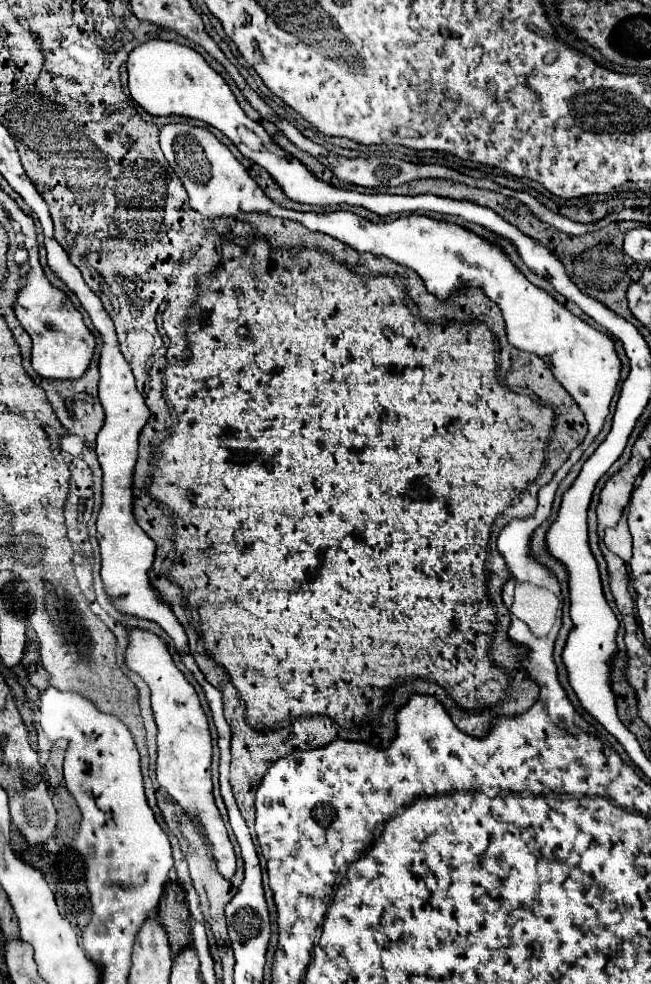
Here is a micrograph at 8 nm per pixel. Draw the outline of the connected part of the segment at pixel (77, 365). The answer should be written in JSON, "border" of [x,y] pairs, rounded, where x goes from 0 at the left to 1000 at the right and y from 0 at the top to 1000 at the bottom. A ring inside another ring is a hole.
{"border":[[[17,210],[14,218],[38,237],[38,251],[45,255],[45,267],[48,267],[48,275],[41,277],[38,290],[29,296],[26,306],[23,306],[23,320],[26,320],[29,328],[35,330],[35,334],[51,345],[48,373],[66,385],[97,385],[97,387],[121,385],[124,381],[131,381],[131,377],[137,375],[137,369],[143,365],[146,342],[127,328],[124,318],[115,316],[106,302],[94,294],[84,294],[75,288],[75,284],[69,282],[66,271],[60,269],[51,223],[41,221],[29,210]]]}

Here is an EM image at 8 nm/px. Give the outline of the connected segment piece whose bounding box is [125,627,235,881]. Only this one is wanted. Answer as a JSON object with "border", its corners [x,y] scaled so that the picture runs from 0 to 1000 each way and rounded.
{"border":[[[210,637],[198,639],[198,655],[192,660],[192,676],[210,684],[232,700],[232,716],[238,725],[238,735],[244,739],[241,747],[241,777],[238,792],[241,796],[290,826],[306,830],[306,838],[315,842],[315,851],[324,855],[327,871],[336,887],[346,893],[361,889],[361,867],[352,855],[346,836],[336,828],[336,822],[327,816],[324,806],[324,747],[321,735],[309,721],[303,702],[284,690],[284,686],[269,678],[257,653],[232,641]]]}

